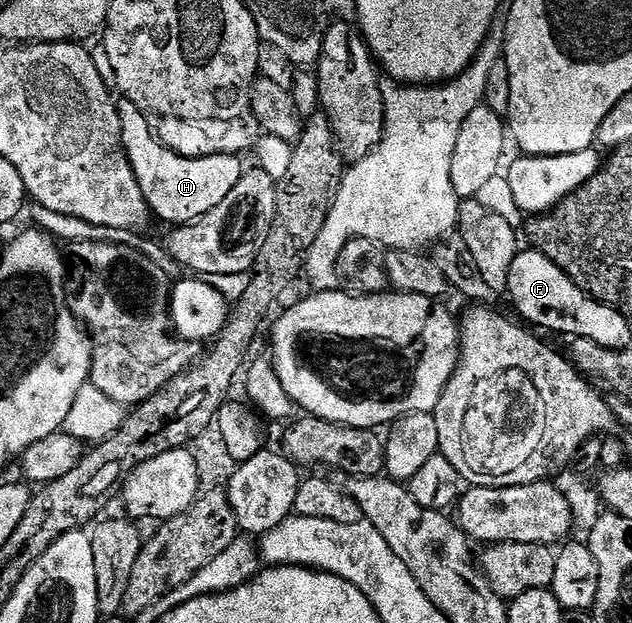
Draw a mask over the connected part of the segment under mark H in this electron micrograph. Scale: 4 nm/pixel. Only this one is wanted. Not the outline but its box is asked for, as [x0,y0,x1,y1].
[118,100,246,224]

